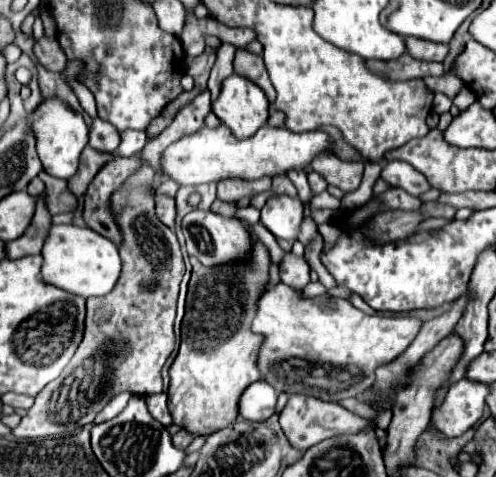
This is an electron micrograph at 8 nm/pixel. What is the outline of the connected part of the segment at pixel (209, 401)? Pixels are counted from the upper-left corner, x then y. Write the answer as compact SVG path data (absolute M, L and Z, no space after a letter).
M255 241L253 255L249 261L225 267L203 267L195 257L191 257L193 273L189 281L187 293L187 309L181 323L181 347L169 369L169 413L173 415L173 423L183 427L193 435L209 435L219 431L221 427L231 425L237 419L237 403L241 393L253 383L259 381L261 375L257 371L257 351L263 343L261 335L251 331L251 321L255 317L257 299L261 297L265 283L269 281L269 251Z

